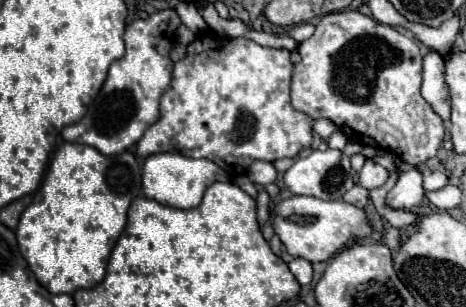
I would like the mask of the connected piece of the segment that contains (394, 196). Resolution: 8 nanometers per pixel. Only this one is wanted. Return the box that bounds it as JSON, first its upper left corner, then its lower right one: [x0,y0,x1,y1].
[386,168,426,208]

